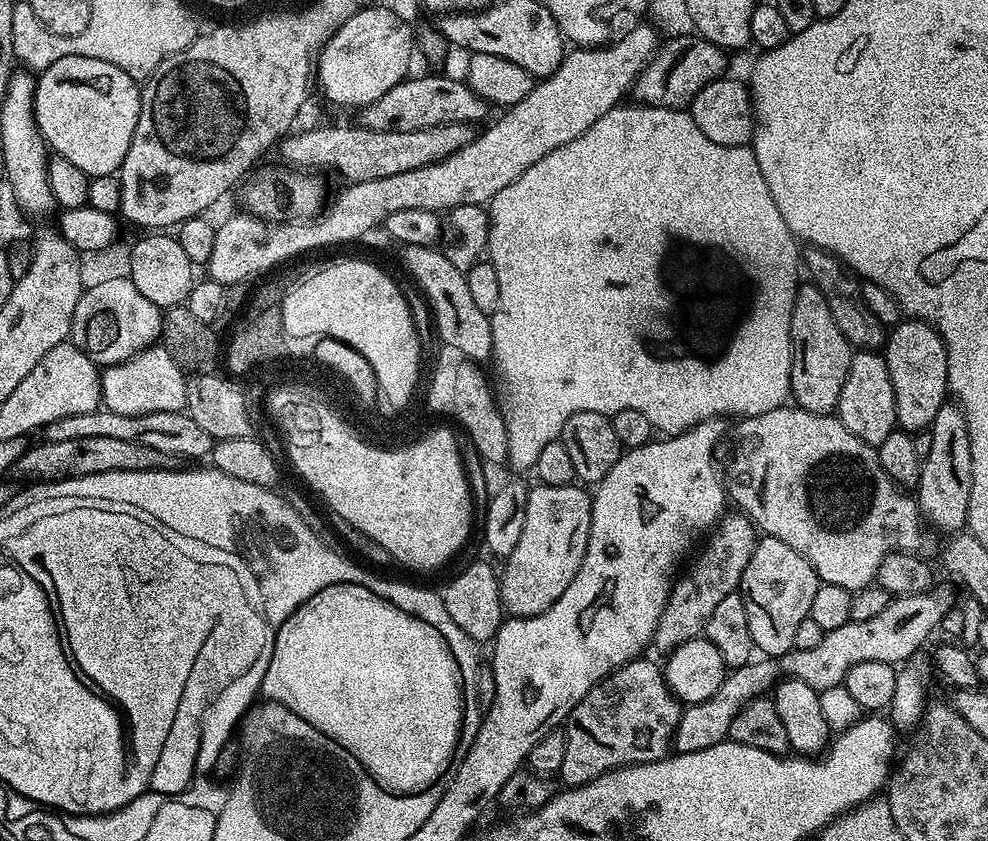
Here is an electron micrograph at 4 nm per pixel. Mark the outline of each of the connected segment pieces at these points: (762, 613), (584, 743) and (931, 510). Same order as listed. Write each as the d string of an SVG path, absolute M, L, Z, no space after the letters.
M761 535L754 554L740 579L738 589L746 602L746 620L750 622L750 638L765 657L779 658L796 647L794 634L798 626L810 617L810 602L818 594L822 581L816 568L805 556L798 554L776 536Z
M637 658L628 661L628 663L616 668L593 686L577 704L572 707L572 713L568 715L566 723L563 725L562 731L564 733L564 741L566 742L566 754L562 758L562 766L558 773L559 779L562 778L567 787L581 788L583 784L588 784L594 778L598 778L603 772L612 772L616 768L627 768L629 764L649 764L655 760L662 760L665 756L669 755L670 745L673 743L676 727L682 715L682 705L679 700L673 696L672 692L668 689L668 684L664 680L664 670L659 663L655 664L652 660L644 660L645 658Z
M946 402L934 414L930 429L930 454L923 457L920 466L920 483L915 499L920 499L919 511L929 525L941 528L947 534L956 534L968 523L970 490L972 489L972 455L970 434L966 426L964 409L959 403Z

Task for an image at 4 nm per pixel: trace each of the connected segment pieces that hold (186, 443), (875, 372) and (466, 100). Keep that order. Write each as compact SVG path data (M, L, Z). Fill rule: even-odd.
M99 408L86 414L68 415L66 418L45 424L42 429L43 439L46 442L62 442L85 437L107 436L136 442L164 455L166 458L202 458L209 457L212 453L213 439L205 430L194 422L188 414L183 412L159 411L158 414L124 415L114 414L105 408Z
M860 350L853 355L840 400L836 403L836 412L846 430L867 444L879 446L890 438L892 432L897 431L894 386L890 380L890 370L886 368L879 351Z
M414 76L401 80L386 90L382 98L370 102L367 108L359 109L359 127L383 132L417 132L427 128L441 128L444 124L476 126L479 120L489 119L489 101L474 92L463 79L455 80L452 76Z

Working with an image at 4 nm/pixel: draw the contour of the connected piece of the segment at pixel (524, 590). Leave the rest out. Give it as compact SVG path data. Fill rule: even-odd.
M576 482L566 486L537 483L535 487L526 492L526 522L522 522L518 546L503 561L504 572L502 568L499 573L500 600L509 617L537 616L554 606L562 598L562 590L578 574L588 549L592 525L589 489Z

